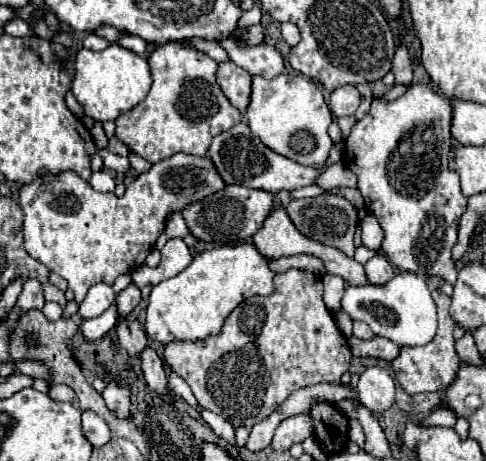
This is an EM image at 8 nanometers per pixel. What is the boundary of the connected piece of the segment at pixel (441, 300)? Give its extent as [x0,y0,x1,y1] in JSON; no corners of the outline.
[392,291,460,395]

